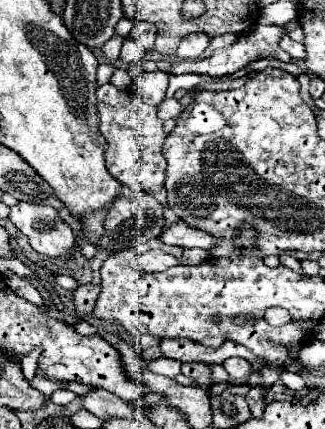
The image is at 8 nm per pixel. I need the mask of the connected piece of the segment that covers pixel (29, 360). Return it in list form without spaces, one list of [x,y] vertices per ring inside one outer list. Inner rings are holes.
[[[35,347],[29,355],[25,355],[23,359],[21,359],[21,367],[23,367],[23,375],[25,375],[25,379],[27,381],[31,381],[31,377],[35,377],[35,369],[37,369],[37,359],[39,359],[39,355],[41,355],[41,347]]]

